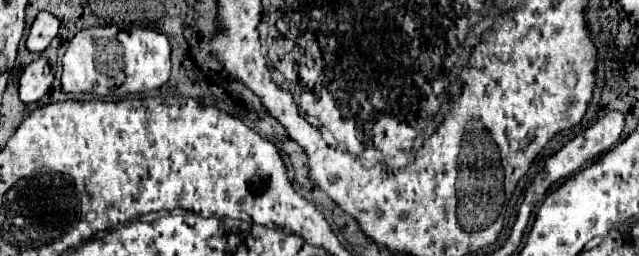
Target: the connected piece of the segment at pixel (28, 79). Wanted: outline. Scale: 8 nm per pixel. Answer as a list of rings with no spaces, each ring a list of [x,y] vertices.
[[[39,58],[35,62],[31,62],[19,76],[19,98],[23,104],[31,104],[31,102],[39,102],[43,98],[43,94],[51,88],[53,76],[45,74],[45,66],[47,60]]]

